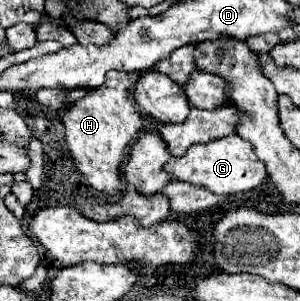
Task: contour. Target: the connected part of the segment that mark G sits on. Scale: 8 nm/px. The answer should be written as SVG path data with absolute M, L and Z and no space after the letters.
M238 133L226 135L212 143L194 145L192 151L188 151L186 155L172 157L164 169L168 173L172 173L178 181L188 181L188 183L206 187L218 195L244 193L244 191L258 187L266 179L264 163L256 157L256 153L252 151L252 145L248 141L244 141Z

